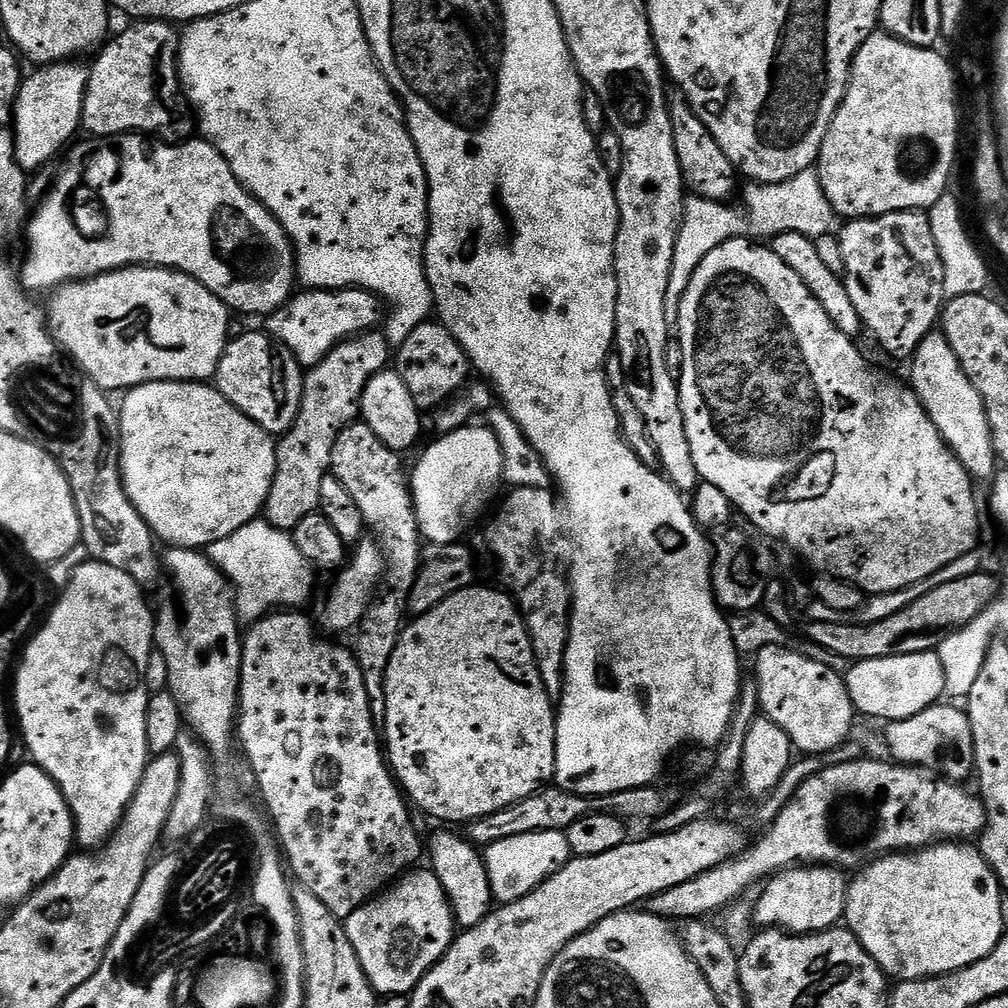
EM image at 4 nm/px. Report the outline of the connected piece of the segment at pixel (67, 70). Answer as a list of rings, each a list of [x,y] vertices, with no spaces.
[[[61,62],[41,67],[32,77],[25,79],[16,99],[14,135],[16,137],[16,161],[25,173],[52,160],[64,144],[73,143],[72,135],[81,131],[82,106],[88,85],[88,68],[75,68],[75,63]]]

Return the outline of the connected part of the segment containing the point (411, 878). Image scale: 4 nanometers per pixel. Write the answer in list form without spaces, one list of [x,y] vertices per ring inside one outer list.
[[[431,870],[416,871],[401,875],[395,883],[373,896],[343,921],[346,934],[350,938],[350,946],[354,946],[354,954],[366,978],[381,997],[411,993],[420,983],[420,979],[444,957],[454,939],[452,907],[442,890],[442,882],[438,882]]]

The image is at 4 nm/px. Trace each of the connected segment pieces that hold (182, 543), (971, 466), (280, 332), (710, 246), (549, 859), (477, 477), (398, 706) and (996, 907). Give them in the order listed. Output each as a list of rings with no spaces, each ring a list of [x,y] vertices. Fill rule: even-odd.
[[[159,380],[149,384],[139,384],[123,393],[124,401],[118,404],[118,443],[120,445],[120,477],[124,490],[130,502],[142,514],[142,518],[150,526],[157,541],[164,540],[173,549],[191,548],[193,550],[207,549],[208,545],[234,534],[234,530],[242,530],[251,520],[257,519],[263,513],[264,504],[268,501],[272,479],[276,473],[276,440],[262,430],[246,414],[242,414],[225,396],[211,383],[189,382],[187,380]]]
[[[934,330],[929,336],[922,338],[910,357],[911,364],[910,387],[922,402],[930,422],[938,426],[938,434],[942,434],[942,438],[962,462],[969,476],[977,481],[991,481],[997,471],[998,461],[996,452],[992,449],[992,435],[988,429],[984,403],[978,390],[974,390],[970,378],[966,378],[954,350],[950,350],[943,331]]]
[[[359,288],[343,290],[300,290],[267,317],[267,335],[287,346],[290,354],[307,370],[313,368],[330,350],[359,333],[377,327],[381,301]]]
[[[809,170],[777,184],[747,185],[744,192],[744,208],[731,208],[732,204],[707,200],[706,197],[689,195],[684,202],[684,217],[678,230],[674,246],[672,273],[668,291],[673,297],[684,294],[684,285],[694,274],[694,270],[718,246],[737,238],[771,238],[778,234],[793,232],[803,236],[827,236],[833,231],[834,213],[826,194],[822,190],[820,175]]]
[[[535,832],[518,834],[514,838],[502,838],[483,849],[486,874],[490,878],[490,890],[497,905],[513,904],[518,898],[530,894],[546,878],[567,864],[572,851],[567,835],[563,832]]]
[[[465,426],[463,428],[456,428],[452,432],[443,433],[443,435],[441,435],[439,438],[436,438],[440,440],[434,441],[433,444],[421,454],[420,461],[418,461],[416,464],[416,469],[414,469],[413,472],[411,469],[410,491],[412,493],[412,507],[416,510],[416,521],[420,527],[421,537],[423,537],[423,539],[427,541],[429,545],[457,543],[457,541],[461,539],[460,535],[462,535],[463,532],[475,522],[476,515],[478,515],[480,512],[480,507],[482,507],[483,504],[490,503],[492,500],[492,495],[494,495],[496,492],[496,487],[501,487],[504,478],[504,459],[501,456],[498,440],[494,438],[494,434],[492,431],[490,431],[490,429],[488,429],[487,426],[480,426],[480,428],[472,427],[473,426]]]
[[[471,586],[450,594],[450,598],[446,598],[426,614],[415,617],[411,622],[412,625],[408,624],[401,631],[390,658],[389,668],[386,670],[386,718],[382,729],[382,736],[386,741],[386,759],[407,799],[413,805],[416,803],[422,811],[429,812],[436,820],[453,820],[454,823],[463,825],[486,814],[494,814],[545,787],[556,775],[554,700],[548,695],[542,682],[542,674],[538,674],[532,643],[516,601],[507,591],[499,592],[496,588]]]
[[[941,842],[919,850],[909,850],[899,854],[889,854],[881,856],[879,860],[874,860],[870,864],[865,864],[863,868],[855,873],[856,877],[851,877],[848,893],[846,894],[846,906],[844,907],[844,920],[848,931],[853,932],[858,938],[858,942],[878,962],[878,966],[884,975],[889,978],[902,980],[924,980],[927,976],[941,976],[947,972],[957,972],[963,968],[969,968],[974,962],[986,958],[998,946],[1000,937],[1005,935],[1004,928],[1004,904],[1000,901],[1002,889],[1000,880],[990,870],[990,866],[982,858],[979,847],[968,842]]]

